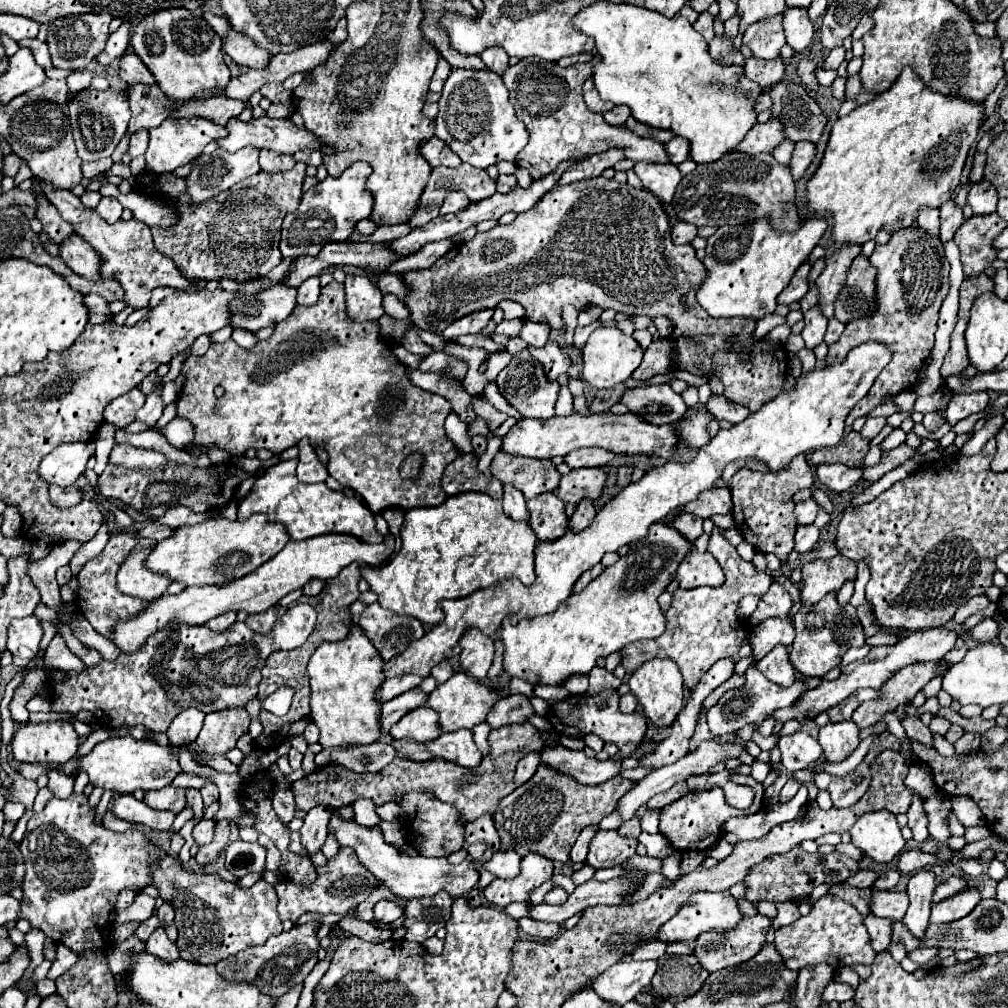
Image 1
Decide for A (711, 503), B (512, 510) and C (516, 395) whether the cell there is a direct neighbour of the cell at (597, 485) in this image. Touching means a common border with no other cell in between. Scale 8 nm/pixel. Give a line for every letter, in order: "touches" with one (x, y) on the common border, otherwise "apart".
A: apart
B: apart
C: apart

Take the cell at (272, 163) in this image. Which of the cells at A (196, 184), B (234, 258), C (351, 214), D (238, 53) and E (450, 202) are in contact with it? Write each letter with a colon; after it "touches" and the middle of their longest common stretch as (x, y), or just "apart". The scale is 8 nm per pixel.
A: touches (259, 161)
B: touches (279, 171)
C: apart
D: apart
E: apart

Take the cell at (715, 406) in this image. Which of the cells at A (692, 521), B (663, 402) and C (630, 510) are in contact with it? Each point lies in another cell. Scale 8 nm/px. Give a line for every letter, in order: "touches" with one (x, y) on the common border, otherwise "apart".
A: apart
B: apart
C: touches (742, 420)

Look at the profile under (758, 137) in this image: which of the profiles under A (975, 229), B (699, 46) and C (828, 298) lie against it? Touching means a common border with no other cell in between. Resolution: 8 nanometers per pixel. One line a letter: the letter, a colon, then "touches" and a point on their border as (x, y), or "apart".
A: apart
B: touches (745, 135)
C: apart

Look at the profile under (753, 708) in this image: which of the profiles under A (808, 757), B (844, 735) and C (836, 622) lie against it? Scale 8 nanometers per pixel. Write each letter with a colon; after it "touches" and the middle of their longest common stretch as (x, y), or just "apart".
A: apart
B: apart
C: touches (814, 676)

